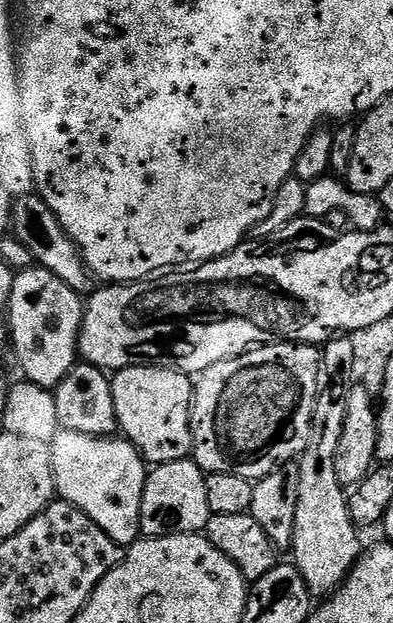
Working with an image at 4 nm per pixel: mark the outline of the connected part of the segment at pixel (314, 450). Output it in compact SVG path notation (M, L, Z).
M335 337L323 346L310 440L297 460L298 504L292 562L314 597L326 597L337 591L364 550L362 539L358 536L359 528L350 516L347 492L342 483L336 481L336 445L344 430L344 417L348 417L348 393L356 377L354 361L351 338Z

